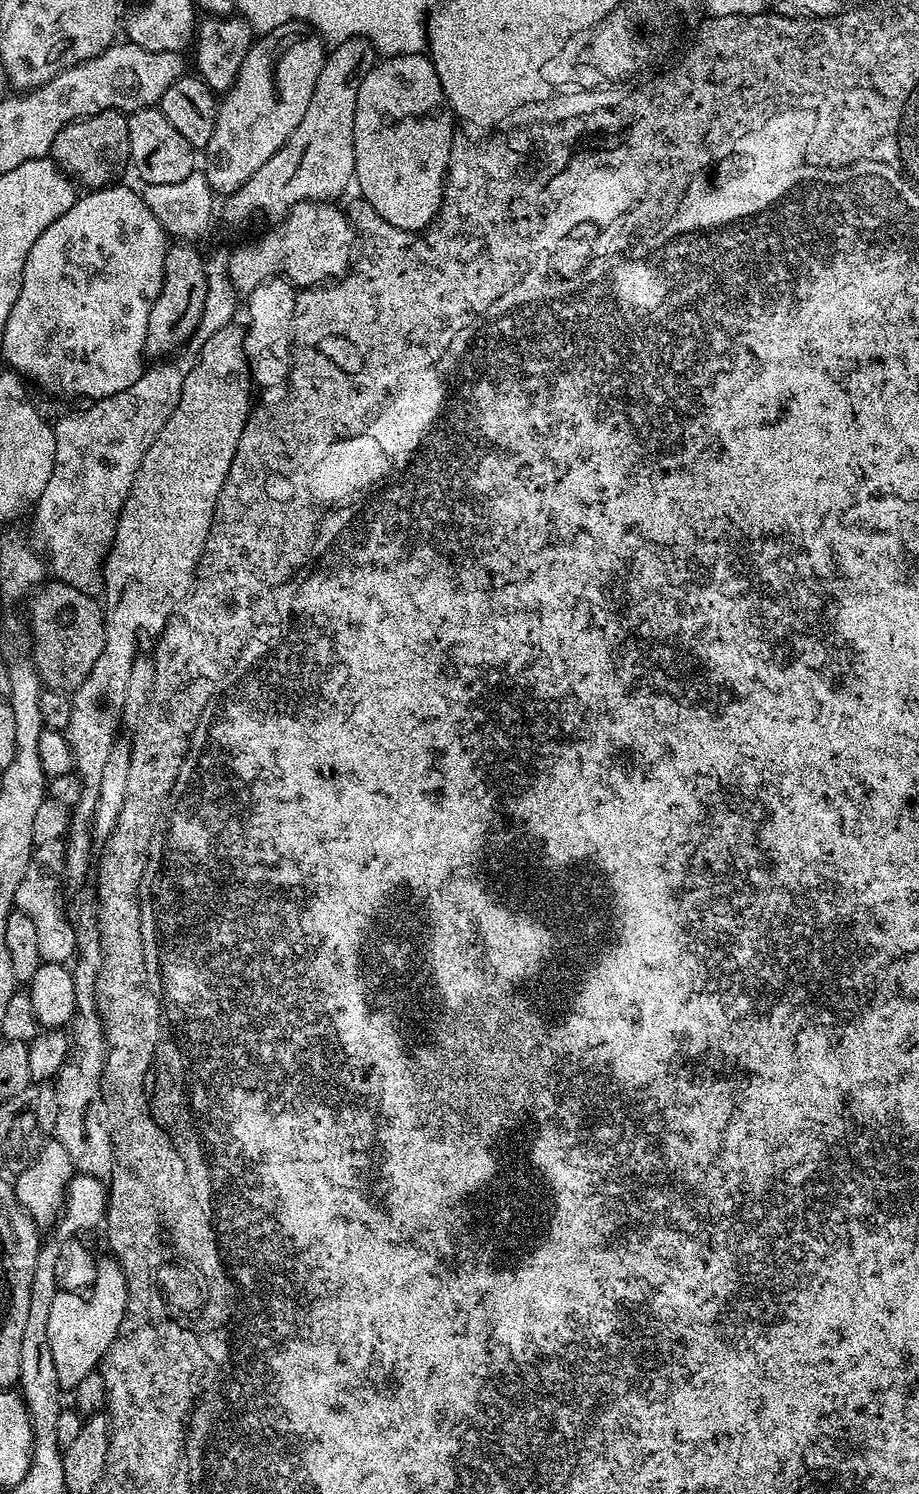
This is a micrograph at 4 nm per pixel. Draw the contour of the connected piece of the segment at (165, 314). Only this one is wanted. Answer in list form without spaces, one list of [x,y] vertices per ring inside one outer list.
[[[172,242],[164,253],[164,284],[160,287],[154,306],[150,306],[150,318],[146,326],[145,353],[152,358],[168,358],[183,349],[196,333],[206,302],[206,260],[192,242]]]

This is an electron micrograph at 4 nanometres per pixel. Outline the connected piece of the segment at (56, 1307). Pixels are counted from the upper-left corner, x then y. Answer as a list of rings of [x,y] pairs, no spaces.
[[[113,1263],[111,1267],[112,1269],[105,1268],[105,1266],[98,1267],[96,1281],[94,1281],[90,1287],[90,1294],[92,1294],[92,1297],[90,1297],[89,1300],[86,1298],[87,1295],[81,1294],[79,1291],[67,1292],[60,1290],[56,1293],[54,1303],[50,1309],[50,1322],[48,1325],[50,1326],[50,1351],[54,1353],[54,1367],[58,1369],[58,1382],[60,1383],[61,1389],[76,1389],[78,1382],[81,1382],[82,1378],[86,1377],[91,1372],[97,1371],[98,1365],[103,1361],[105,1354],[108,1353],[108,1347],[114,1342],[114,1338],[122,1326],[122,1318],[126,1314],[126,1302],[128,1301],[128,1285],[124,1283],[124,1271],[122,1270],[122,1266],[120,1264]]]

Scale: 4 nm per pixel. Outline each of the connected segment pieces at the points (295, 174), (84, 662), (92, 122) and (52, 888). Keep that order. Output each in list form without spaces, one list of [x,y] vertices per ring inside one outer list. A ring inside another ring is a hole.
[[[355,36],[335,45],[325,55],[318,86],[310,97],[310,106],[302,122],[290,138],[237,192],[231,192],[223,201],[224,220],[228,224],[244,224],[256,208],[280,218],[303,200],[335,201],[336,195],[347,184],[353,183],[356,174],[354,162],[354,110],[358,106],[358,86],[378,62],[376,47],[362,36]]]
[[[48,582],[32,593],[26,607],[32,661],[40,675],[41,685],[44,688],[56,688],[59,692],[75,692],[90,674],[94,662],[98,662],[98,654],[102,654],[102,646],[106,642],[101,601],[95,595],[69,584]]]
[[[106,110],[93,116],[83,116],[81,120],[70,122],[52,143],[50,153],[60,171],[77,185],[85,184],[85,189],[95,190],[109,187],[120,176],[120,171],[130,164],[130,130],[128,116],[122,112]]]
[[[60,838],[35,845],[26,874],[22,874],[22,882],[18,882],[16,908],[30,914],[38,933],[38,954],[45,964],[68,964],[78,951],[76,929],[68,922],[64,900],[60,897],[60,880],[65,879],[64,845],[65,841]]]

